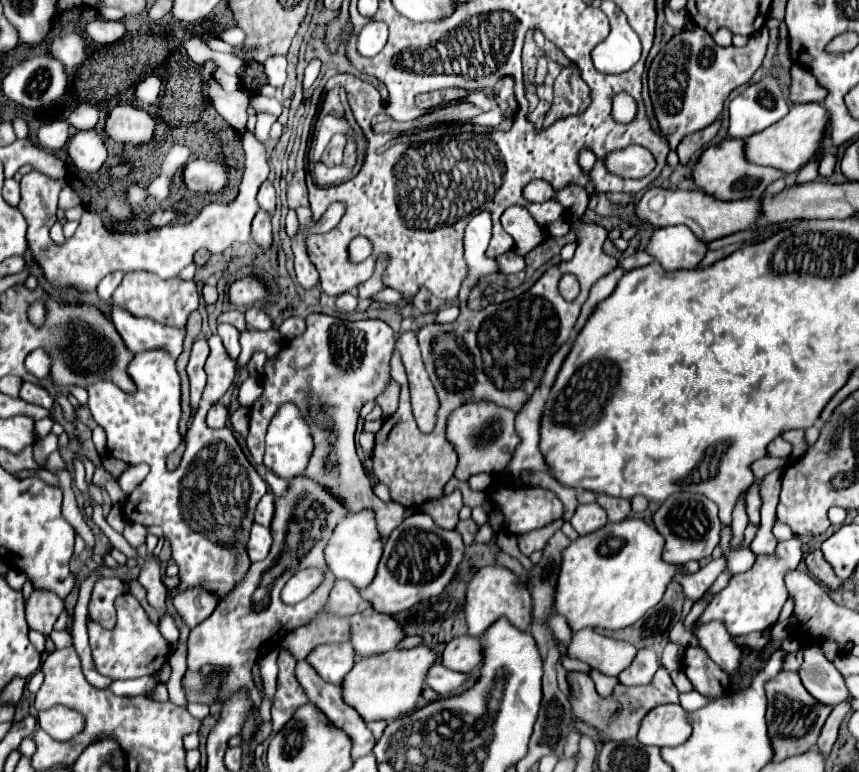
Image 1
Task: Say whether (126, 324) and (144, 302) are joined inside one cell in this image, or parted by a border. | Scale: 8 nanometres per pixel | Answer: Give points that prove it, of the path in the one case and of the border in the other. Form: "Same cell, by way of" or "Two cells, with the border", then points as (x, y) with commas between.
Two cells, with the border (112, 305), (117, 305), (136, 317), (153, 319), (162, 325), (185, 330)

